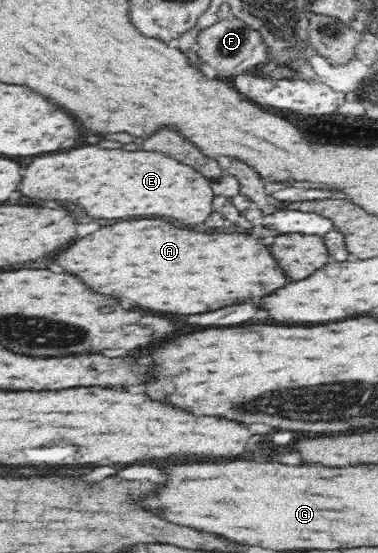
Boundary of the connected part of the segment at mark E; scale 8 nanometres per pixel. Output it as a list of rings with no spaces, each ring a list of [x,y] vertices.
[[[95,145],[35,157],[25,167],[19,191],[25,197],[75,203],[93,219],[155,215],[171,217],[185,225],[197,225],[207,221],[213,213],[211,183],[193,167],[177,163],[163,153],[101,149]]]

